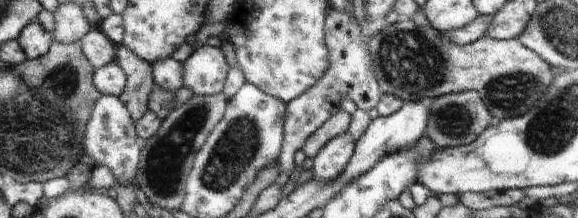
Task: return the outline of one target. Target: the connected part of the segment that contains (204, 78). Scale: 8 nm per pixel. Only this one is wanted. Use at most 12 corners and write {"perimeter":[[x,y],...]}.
{"perimeter":[[199,44],[182,63],[183,86],[218,94],[230,67],[221,47]]}

